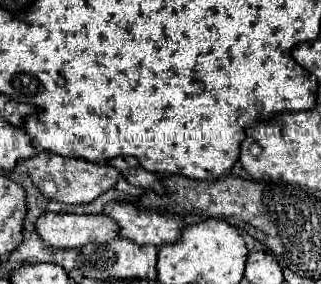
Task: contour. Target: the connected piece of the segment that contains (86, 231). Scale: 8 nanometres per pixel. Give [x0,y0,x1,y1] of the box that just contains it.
[35,213,119,249]

